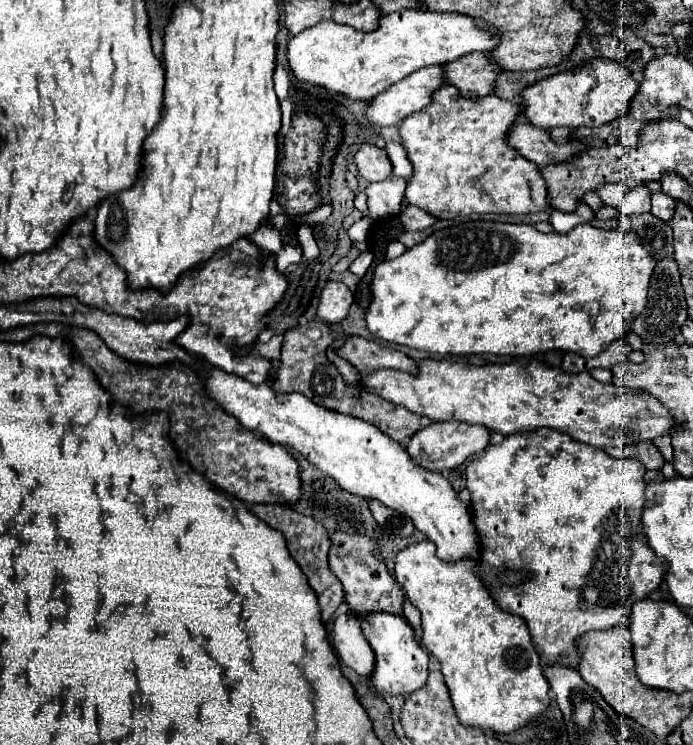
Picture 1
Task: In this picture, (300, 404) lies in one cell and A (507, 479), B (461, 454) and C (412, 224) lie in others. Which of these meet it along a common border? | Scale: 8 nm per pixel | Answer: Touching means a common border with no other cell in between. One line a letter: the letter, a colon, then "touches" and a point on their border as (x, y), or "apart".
A: touches (477, 533)
B: touches (417, 462)
C: apart

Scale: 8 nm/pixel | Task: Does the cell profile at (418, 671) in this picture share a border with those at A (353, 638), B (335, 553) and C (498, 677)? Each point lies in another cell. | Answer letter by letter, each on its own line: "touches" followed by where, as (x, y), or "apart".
A: touches (369, 646)
B: touches (382, 611)
C: touches (424, 647)

